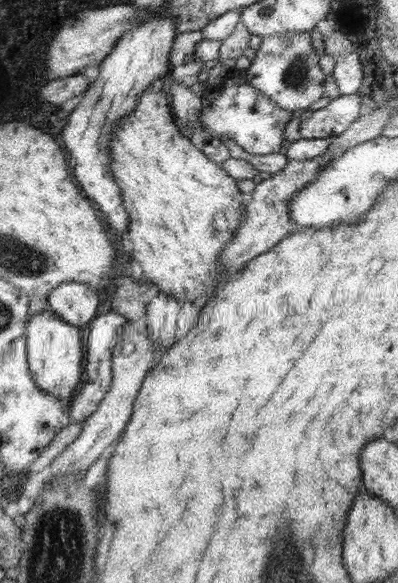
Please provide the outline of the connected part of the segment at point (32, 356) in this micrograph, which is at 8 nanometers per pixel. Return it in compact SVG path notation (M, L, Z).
M50 309L32 316L26 326L27 360L29 372L44 393L70 403L82 381L82 342L80 327L56 318Z

